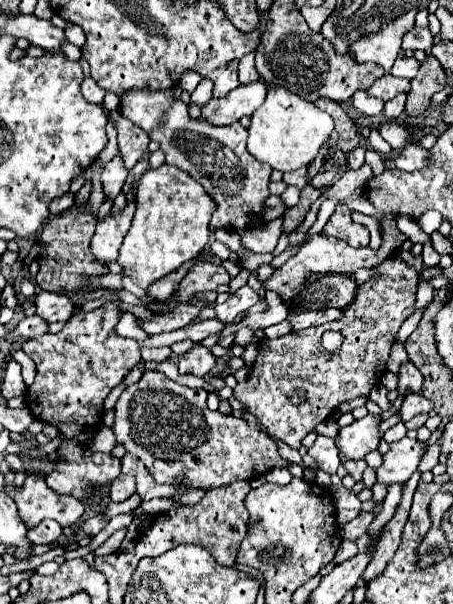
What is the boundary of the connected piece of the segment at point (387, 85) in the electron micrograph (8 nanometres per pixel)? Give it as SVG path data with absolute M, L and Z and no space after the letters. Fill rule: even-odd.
M384 74L382 78L378 78L370 88L368 94L382 98L382 100L390 100L400 92L408 92L410 90L410 80L406 78L396 78L392 74Z

